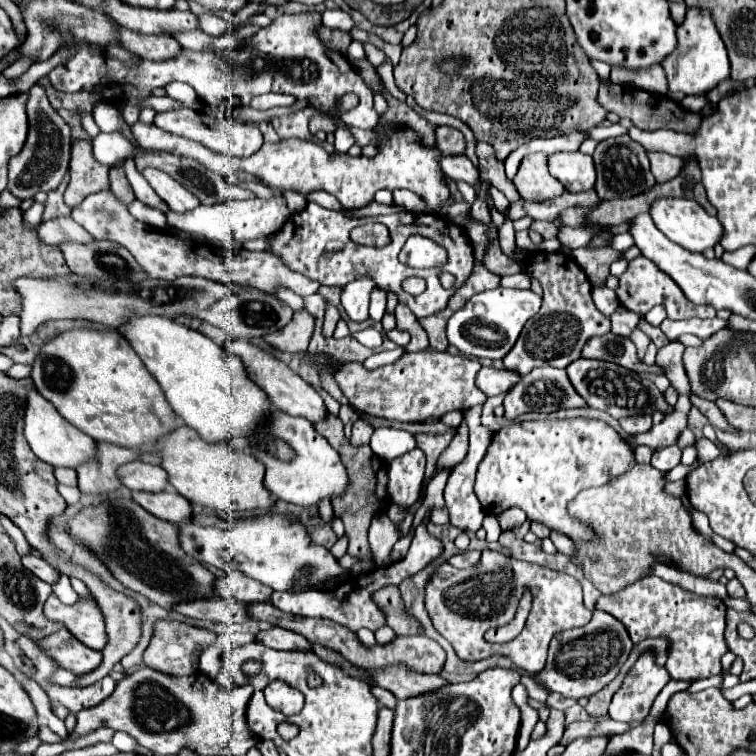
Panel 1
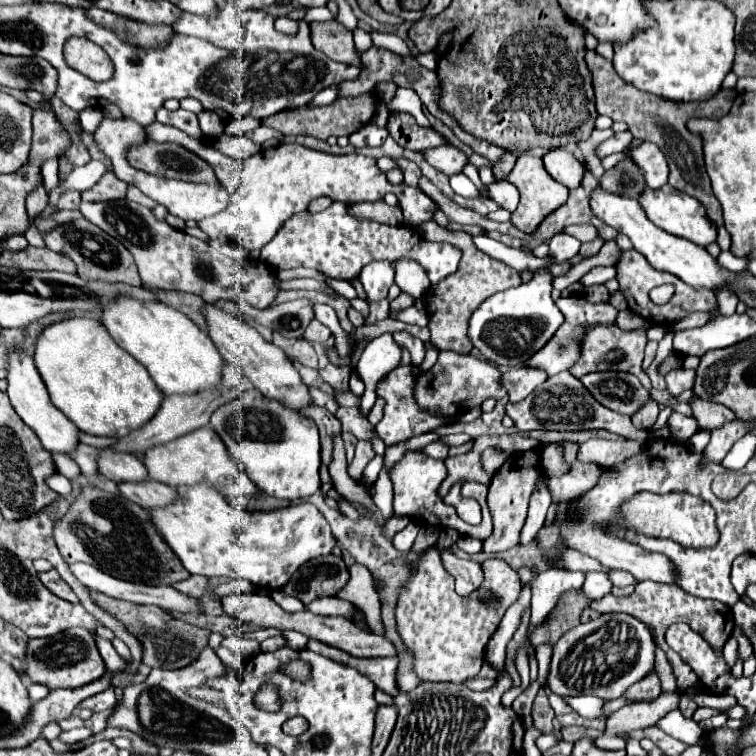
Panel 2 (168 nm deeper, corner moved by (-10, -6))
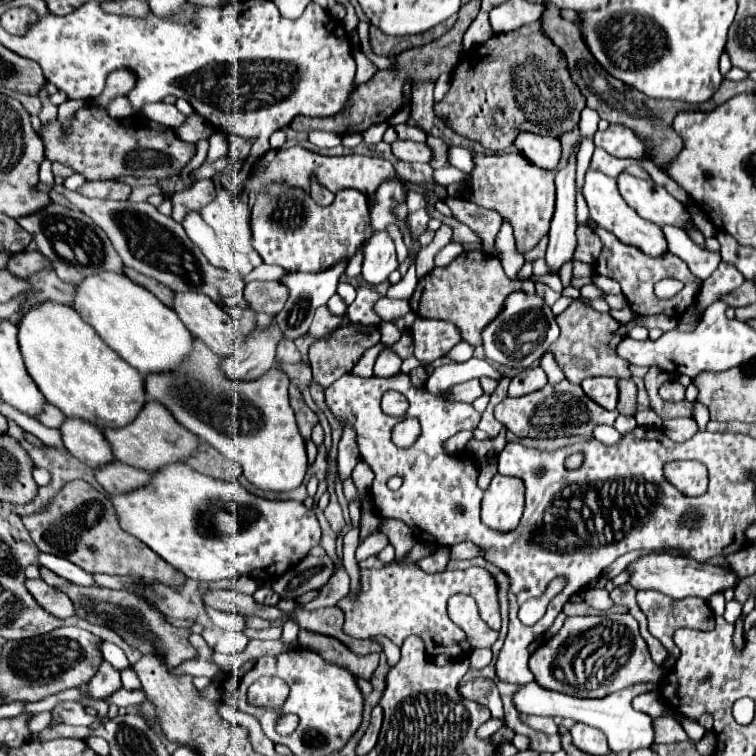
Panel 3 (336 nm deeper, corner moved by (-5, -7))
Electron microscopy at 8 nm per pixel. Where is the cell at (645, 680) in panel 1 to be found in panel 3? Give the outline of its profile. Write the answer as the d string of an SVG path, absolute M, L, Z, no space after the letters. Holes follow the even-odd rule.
M673 708L659 716L659 718L653 718L655 720L655 742L677 742L677 740L687 740L687 734L685 730L679 726L679 722L675 720L673 716Z

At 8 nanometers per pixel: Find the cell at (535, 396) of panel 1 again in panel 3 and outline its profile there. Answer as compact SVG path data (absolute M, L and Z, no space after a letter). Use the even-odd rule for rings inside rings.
M561 380L559 384L547 384L539 392L527 394L523 398L505 398L501 404L495 406L495 418L519 438L557 438L573 434L591 438L595 426L613 426L617 416L617 410L609 412L605 408L599 408L599 404L595 404L579 384L571 384L569 380Z

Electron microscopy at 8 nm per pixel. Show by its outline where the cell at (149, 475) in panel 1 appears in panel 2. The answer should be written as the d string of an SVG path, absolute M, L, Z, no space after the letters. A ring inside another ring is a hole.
M106 447L106 451L100 449L98 471L106 479L112 479L114 483L122 483L122 481L144 481L148 477L144 463L136 455L120 453L120 451L114 451L114 449L110 451L108 447Z

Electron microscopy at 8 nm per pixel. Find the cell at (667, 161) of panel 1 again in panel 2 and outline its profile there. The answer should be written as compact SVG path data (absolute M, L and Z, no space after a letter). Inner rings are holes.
M640 143L628 153L628 157L644 173L648 187L662 187L668 183L668 163L654 143Z

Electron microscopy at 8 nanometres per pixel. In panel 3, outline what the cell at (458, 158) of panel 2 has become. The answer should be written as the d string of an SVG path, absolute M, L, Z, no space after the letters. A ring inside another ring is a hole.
M399 140L391 144L393 154L399 160L405 162L431 162L433 160L433 150L429 148L427 142L411 142L411 140Z

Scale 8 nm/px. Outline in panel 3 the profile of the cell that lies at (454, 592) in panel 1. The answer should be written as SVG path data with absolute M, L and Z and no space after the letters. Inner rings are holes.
M417 542L409 554L403 560L395 560L393 564L389 564L387 568L379 568L379 570L361 570L361 594L357 600L349 600L343 598L337 606L345 612L345 624L343 630L353 636L353 638L365 638L365 636L375 636L375 634L383 634L387 636L393 644L397 644L401 648L403 640L407 636L419 636L425 642L425 654L429 658L435 658L439 654L447 656L449 660L465 660L469 658L471 646L465 638L465 632L455 626L451 622L451 618L447 616L447 600L453 594L469 594L475 598L477 606L479 606L479 616L483 618L483 622L491 628L499 628L501 626L501 614L499 614L499 584L495 580L495 576L491 572L487 572L485 568L467 568L467 570L457 570L457 572L443 572L443 574L425 574L419 566L417 560L421 560L423 556L429 556L435 552L436 546L431 543Z

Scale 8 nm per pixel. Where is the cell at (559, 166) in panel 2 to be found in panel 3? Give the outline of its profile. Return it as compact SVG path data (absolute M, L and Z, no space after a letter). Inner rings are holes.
M521 132L515 140L515 146L523 152L523 156L543 170L557 170L561 160L561 144L551 136L535 136L531 132Z

